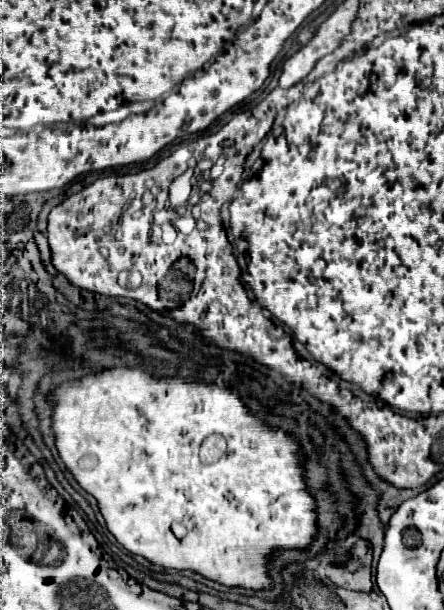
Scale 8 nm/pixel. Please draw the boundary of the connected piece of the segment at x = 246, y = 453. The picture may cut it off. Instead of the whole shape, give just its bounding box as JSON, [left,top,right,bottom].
[48,367,316,589]

